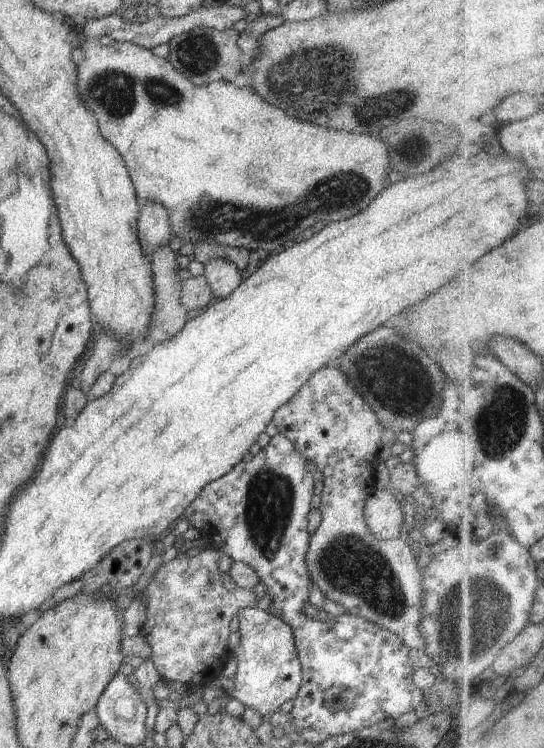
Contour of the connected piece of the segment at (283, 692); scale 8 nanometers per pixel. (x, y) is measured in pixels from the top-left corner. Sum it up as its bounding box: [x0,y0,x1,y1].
[229,607,302,720]

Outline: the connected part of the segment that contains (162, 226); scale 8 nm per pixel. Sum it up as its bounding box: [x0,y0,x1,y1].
[137,201,172,258]

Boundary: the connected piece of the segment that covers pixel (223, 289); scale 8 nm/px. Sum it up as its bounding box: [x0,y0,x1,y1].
[203,259,242,300]

